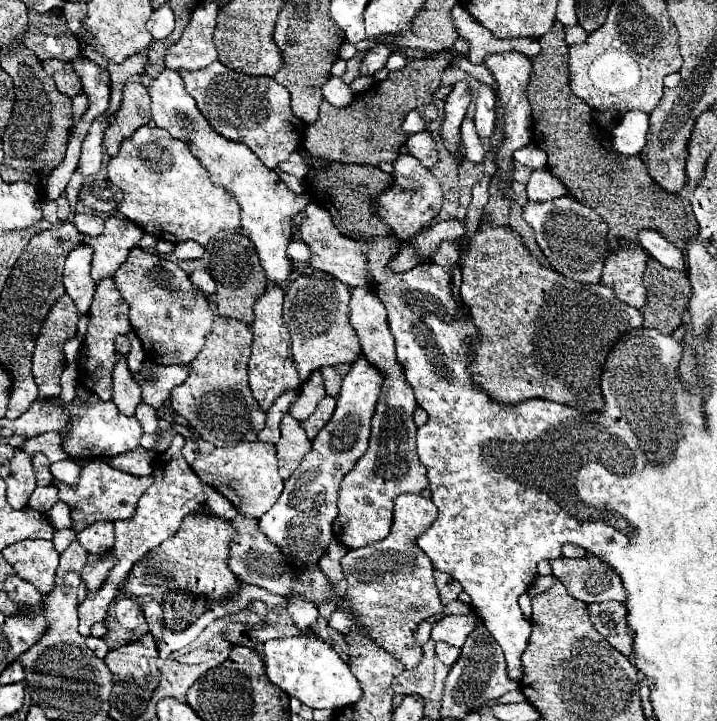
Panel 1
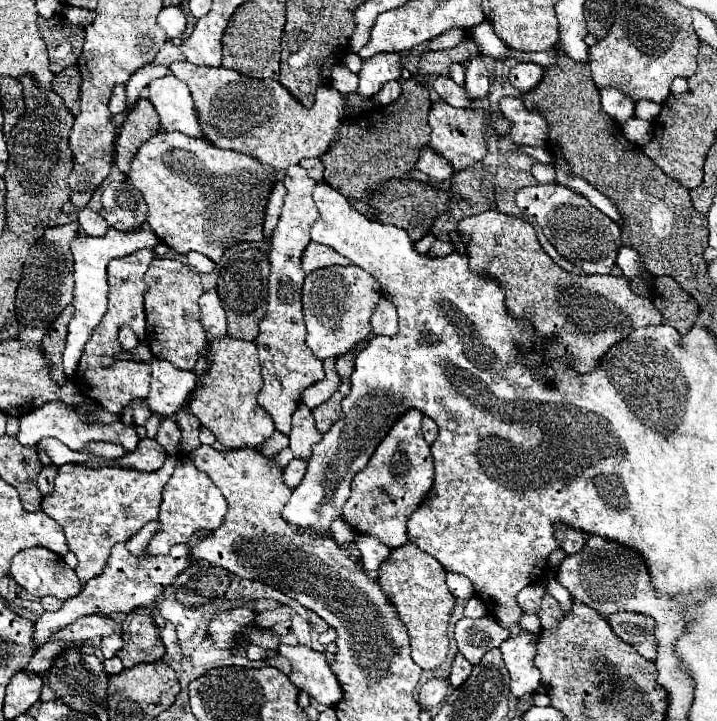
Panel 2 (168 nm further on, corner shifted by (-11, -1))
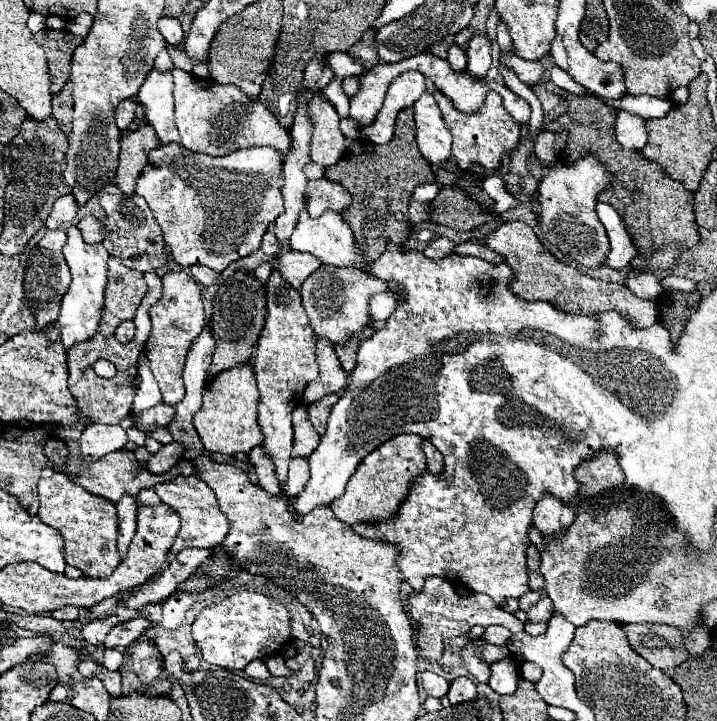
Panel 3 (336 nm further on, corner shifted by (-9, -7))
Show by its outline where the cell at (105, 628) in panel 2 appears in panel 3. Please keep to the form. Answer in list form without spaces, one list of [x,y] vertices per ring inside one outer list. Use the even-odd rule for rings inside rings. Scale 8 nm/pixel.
[[[141,616],[135,620],[115,624],[105,638],[105,648],[125,648],[131,642],[139,640],[149,626],[151,626],[151,622],[147,618],[141,618]]]

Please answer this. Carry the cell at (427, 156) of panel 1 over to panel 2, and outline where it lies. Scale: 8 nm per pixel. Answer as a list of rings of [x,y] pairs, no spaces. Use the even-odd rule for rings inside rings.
[[[437,100],[437,102],[433,102],[431,112],[429,112],[429,126],[433,130],[429,146],[437,154],[447,158],[455,172],[461,172],[461,170],[467,170],[475,162],[481,162],[485,158],[485,154],[487,154],[487,136],[489,136],[487,130],[493,128],[493,132],[497,136],[507,136],[509,128],[511,128],[511,122],[503,114],[497,114],[491,120],[485,110],[473,110],[473,108],[459,110],[459,108],[453,108],[453,106],[445,104],[443,100]]]

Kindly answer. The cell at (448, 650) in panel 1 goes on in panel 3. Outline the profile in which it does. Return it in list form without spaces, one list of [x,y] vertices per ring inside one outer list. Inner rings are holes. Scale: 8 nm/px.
[[[459,676],[451,682],[447,698],[451,704],[461,704],[461,702],[469,702],[475,698],[475,682],[471,678]]]

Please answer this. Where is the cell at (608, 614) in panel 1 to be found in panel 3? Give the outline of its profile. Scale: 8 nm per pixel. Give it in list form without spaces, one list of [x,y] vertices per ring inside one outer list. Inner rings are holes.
[[[623,624],[627,642],[651,666],[659,670],[673,670],[685,660],[685,634],[673,626],[663,624]]]

